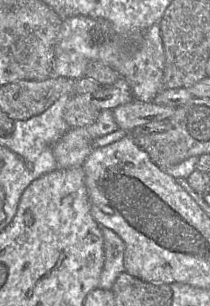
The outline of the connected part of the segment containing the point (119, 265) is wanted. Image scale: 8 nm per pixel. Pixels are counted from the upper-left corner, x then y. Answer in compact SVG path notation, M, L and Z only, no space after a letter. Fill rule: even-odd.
M101 227L104 238L105 263L101 273L98 288L111 290L117 277L125 272L125 243L111 229Z

